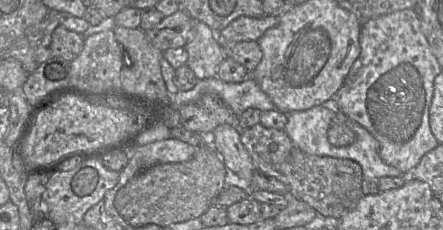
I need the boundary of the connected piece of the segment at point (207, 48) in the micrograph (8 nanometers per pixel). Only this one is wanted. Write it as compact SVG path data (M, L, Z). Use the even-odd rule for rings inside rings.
M193 20L189 39L184 46L188 53L187 65L198 80L217 76L225 52L219 36L205 23Z

